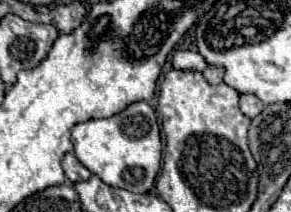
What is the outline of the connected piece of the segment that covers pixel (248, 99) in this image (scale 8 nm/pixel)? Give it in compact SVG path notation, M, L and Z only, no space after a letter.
M242 93L240 95L240 109L242 109L244 115L248 115L252 119L252 117L256 117L264 109L264 103L256 95L252 95L252 93Z

